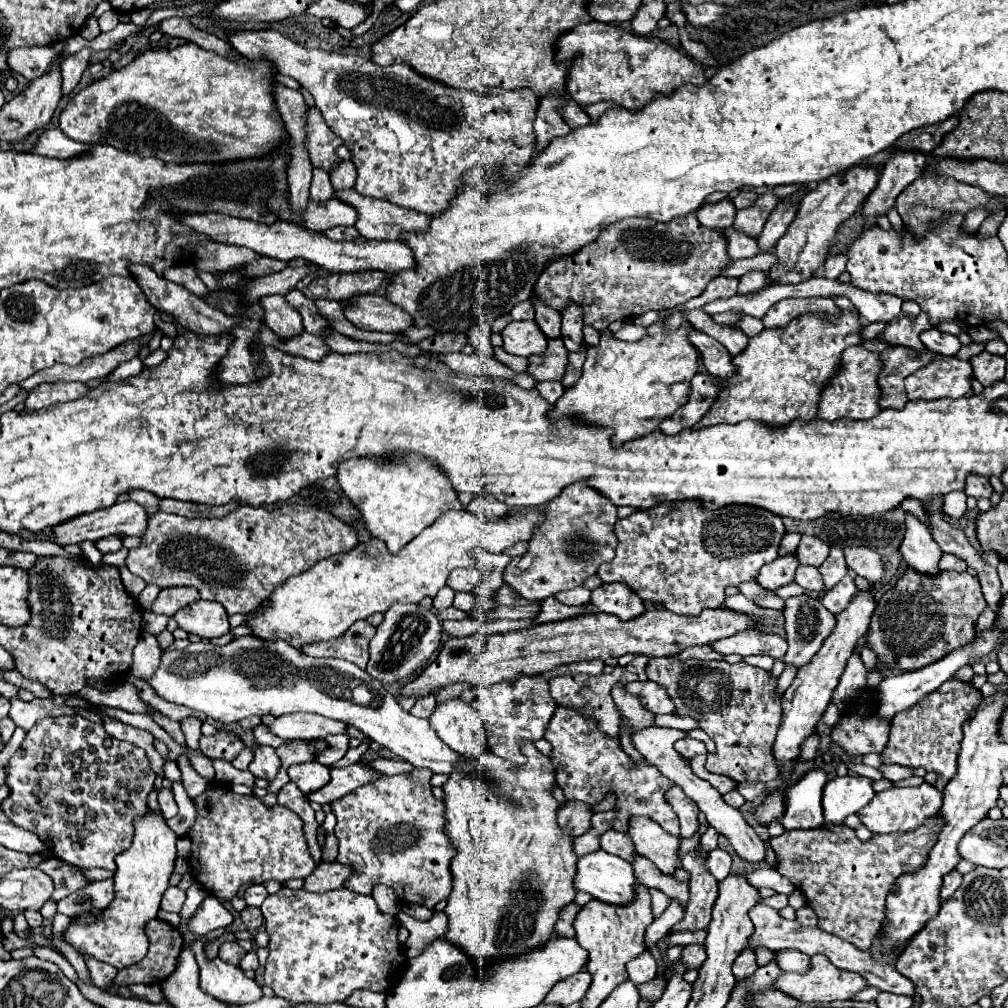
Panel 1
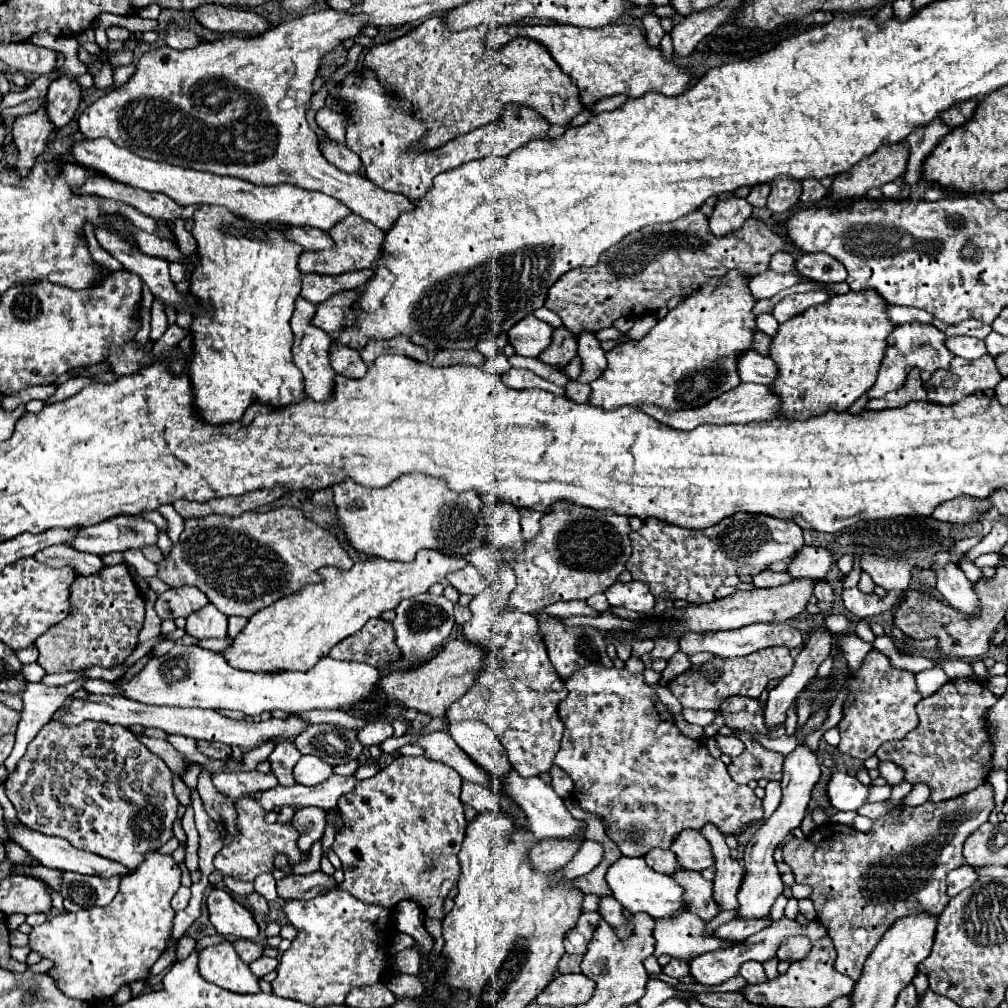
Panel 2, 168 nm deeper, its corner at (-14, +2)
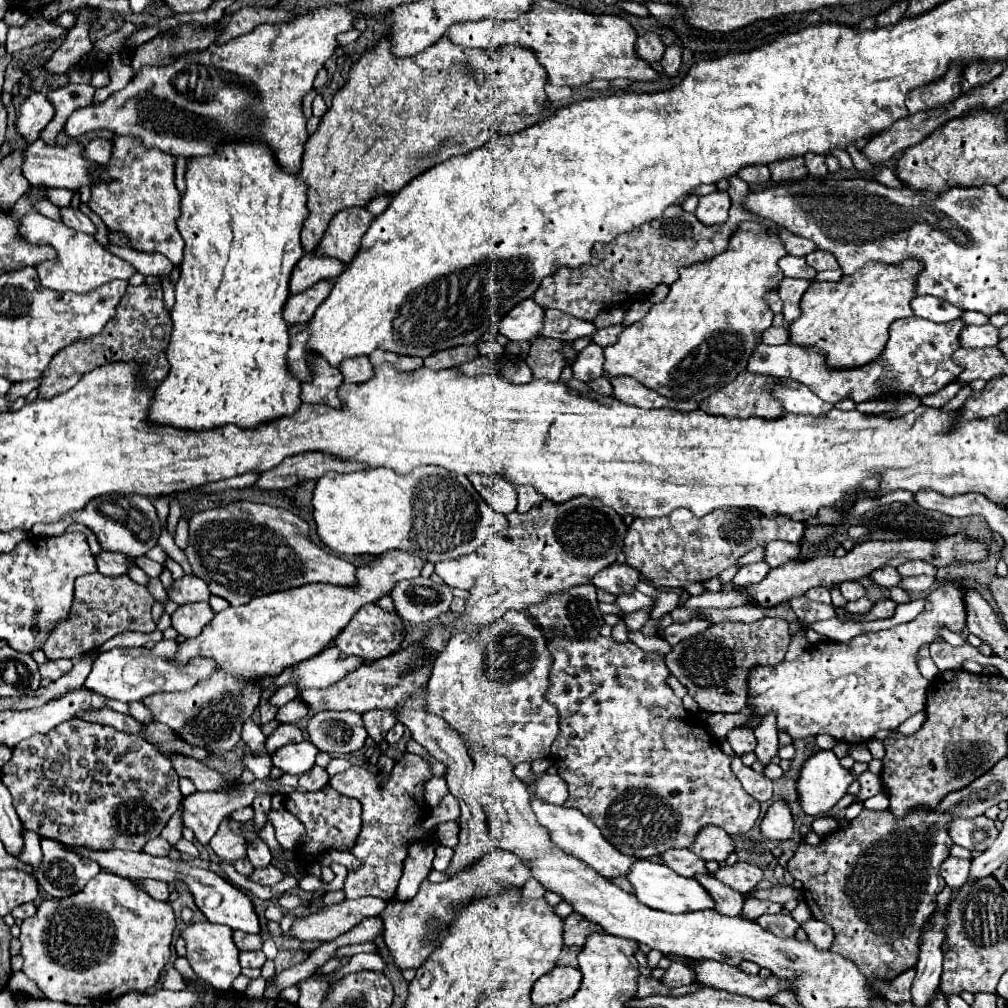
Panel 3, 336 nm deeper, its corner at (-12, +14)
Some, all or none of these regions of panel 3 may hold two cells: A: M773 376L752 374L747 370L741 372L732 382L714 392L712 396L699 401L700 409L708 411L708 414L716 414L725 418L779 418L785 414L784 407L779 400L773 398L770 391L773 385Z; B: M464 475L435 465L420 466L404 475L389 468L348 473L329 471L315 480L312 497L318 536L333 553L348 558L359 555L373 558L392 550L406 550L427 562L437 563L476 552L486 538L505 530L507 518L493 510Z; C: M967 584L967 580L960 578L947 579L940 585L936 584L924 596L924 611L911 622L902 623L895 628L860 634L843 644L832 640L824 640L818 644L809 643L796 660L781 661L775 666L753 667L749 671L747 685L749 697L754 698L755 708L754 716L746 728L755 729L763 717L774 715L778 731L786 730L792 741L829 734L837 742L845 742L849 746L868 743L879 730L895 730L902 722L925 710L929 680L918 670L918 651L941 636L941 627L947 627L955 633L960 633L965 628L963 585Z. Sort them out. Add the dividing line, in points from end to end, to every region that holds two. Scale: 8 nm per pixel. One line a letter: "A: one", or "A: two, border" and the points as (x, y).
A: one
B: one
C: one

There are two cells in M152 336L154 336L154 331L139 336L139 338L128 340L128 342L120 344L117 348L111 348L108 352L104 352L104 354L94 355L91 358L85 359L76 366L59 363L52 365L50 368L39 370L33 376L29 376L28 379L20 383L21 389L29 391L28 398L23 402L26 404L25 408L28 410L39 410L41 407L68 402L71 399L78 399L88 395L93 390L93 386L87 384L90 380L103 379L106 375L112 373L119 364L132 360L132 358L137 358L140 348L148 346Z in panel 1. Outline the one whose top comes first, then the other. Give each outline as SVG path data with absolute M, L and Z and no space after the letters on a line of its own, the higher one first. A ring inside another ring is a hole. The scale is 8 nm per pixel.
M154 331L139 336L139 338L128 340L128 342L120 344L117 348L111 348L104 354L85 359L76 366L59 363L52 365L50 368L44 368L23 380L20 387L23 390L31 391L43 383L54 383L56 381L88 383L90 380L97 378L103 379L106 375L112 373L119 364L137 358L140 348L148 346L152 336L154 336Z
M80 381L43 383L29 391L23 403L28 410L39 410L41 407L82 398L92 390L93 386Z

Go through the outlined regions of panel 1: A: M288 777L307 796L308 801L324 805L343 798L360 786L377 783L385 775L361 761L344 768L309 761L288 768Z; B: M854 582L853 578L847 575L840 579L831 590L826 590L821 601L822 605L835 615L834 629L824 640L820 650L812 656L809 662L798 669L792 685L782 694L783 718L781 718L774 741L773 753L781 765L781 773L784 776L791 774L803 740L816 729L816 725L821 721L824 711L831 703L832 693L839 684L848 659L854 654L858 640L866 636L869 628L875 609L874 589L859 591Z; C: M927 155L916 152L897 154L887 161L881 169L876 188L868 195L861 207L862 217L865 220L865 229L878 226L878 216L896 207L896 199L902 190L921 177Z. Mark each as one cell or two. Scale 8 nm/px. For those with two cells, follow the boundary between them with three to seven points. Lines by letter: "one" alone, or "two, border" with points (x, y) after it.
A: two, border (331, 767), (330, 778), (327, 783), (307, 796)
B: two, border (859, 591), (838, 613), (834, 614)
C: one

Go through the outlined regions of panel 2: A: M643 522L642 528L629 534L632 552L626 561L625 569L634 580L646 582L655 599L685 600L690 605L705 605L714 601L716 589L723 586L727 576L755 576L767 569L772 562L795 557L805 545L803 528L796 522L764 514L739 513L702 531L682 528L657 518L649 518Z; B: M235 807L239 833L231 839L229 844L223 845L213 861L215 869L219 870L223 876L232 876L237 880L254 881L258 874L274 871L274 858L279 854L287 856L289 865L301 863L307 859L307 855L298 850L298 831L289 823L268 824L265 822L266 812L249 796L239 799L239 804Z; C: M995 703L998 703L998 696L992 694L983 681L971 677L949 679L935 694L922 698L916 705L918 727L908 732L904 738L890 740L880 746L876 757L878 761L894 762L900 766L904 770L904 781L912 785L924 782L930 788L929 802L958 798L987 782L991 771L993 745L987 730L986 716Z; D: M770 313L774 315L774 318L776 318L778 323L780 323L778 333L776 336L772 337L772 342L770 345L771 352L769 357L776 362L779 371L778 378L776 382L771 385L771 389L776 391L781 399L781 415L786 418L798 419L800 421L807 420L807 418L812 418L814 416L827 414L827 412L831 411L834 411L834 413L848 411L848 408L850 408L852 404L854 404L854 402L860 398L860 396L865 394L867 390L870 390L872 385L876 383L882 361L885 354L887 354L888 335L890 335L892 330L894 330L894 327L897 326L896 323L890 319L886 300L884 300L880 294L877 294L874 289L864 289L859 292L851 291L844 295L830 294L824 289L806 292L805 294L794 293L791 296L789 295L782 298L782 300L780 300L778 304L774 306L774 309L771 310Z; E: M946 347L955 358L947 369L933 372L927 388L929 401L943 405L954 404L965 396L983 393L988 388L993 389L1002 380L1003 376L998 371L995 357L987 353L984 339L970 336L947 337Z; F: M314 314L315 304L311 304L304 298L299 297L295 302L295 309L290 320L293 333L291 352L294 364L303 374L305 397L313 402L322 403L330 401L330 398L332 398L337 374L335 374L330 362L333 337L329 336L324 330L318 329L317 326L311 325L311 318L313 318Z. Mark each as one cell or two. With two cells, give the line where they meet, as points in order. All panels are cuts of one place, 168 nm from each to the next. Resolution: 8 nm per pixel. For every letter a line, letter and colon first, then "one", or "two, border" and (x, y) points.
A: one
B: one
C: one
D: two, border (831, 294), (821, 303), (807, 307), (780, 324)
E: two, border (986, 353), (973, 359), (955, 357)
F: one

